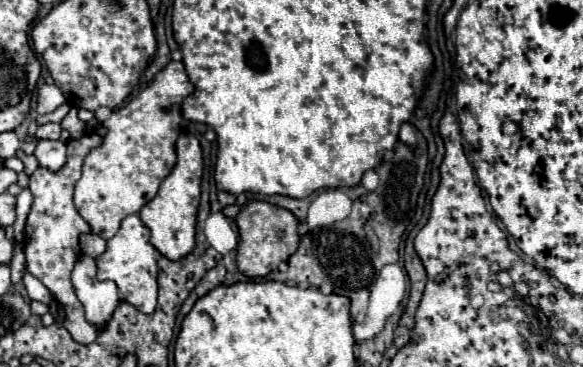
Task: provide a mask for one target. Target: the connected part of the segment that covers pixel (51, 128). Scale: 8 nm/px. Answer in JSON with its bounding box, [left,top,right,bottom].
[37,124,61,140]

